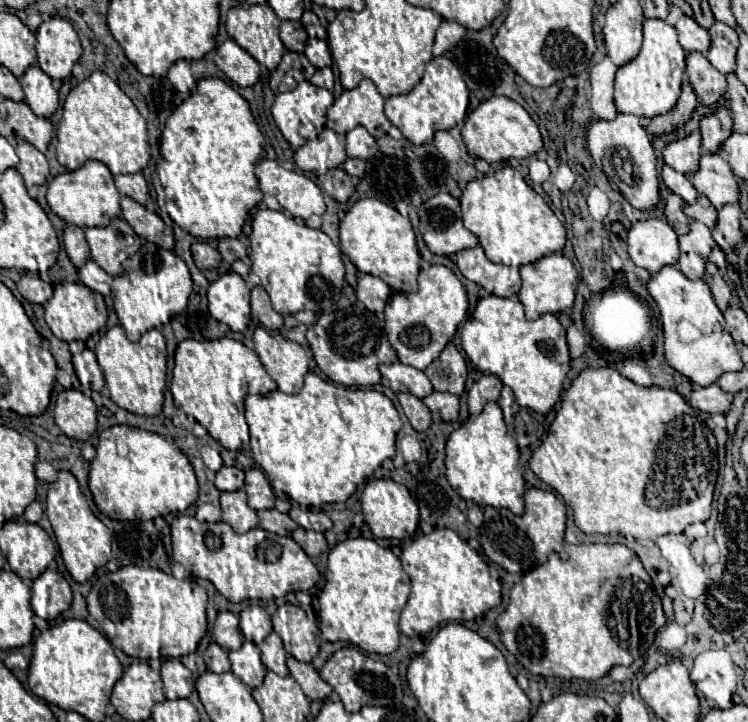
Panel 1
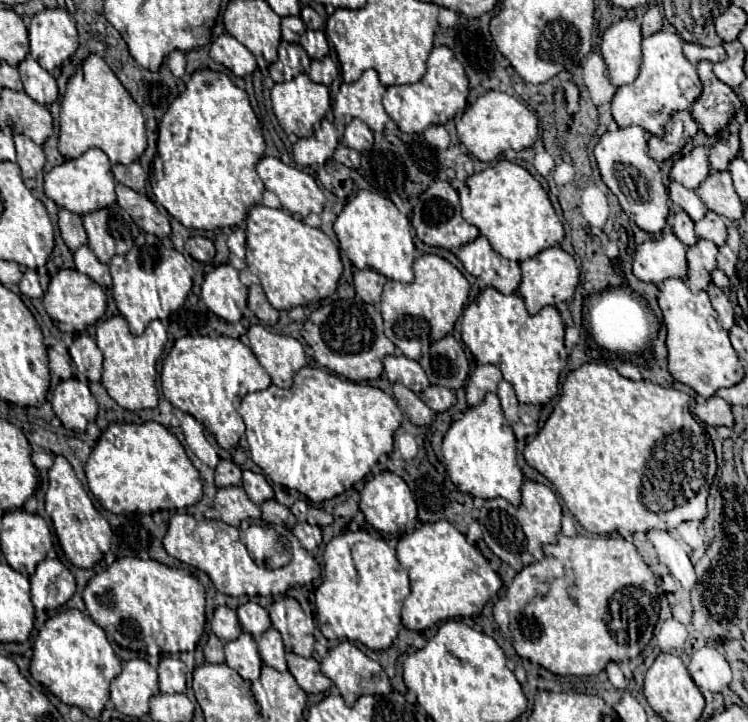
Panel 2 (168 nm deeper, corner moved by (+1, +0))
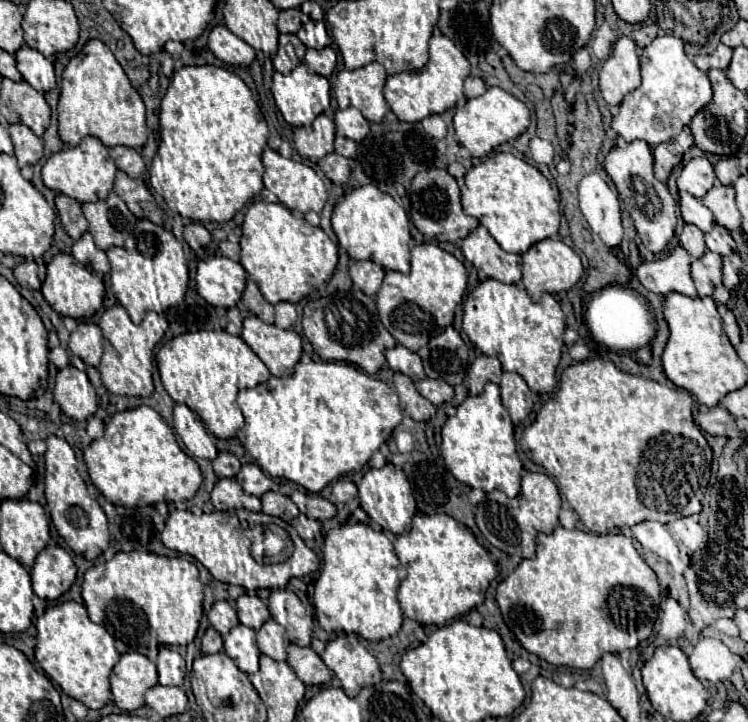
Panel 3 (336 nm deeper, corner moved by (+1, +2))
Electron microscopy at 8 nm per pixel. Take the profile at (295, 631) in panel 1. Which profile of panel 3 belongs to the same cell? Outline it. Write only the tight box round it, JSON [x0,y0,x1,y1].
[268,590,312,646]

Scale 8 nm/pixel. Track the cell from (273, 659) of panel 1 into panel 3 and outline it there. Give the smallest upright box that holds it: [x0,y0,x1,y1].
[256,620,286,660]

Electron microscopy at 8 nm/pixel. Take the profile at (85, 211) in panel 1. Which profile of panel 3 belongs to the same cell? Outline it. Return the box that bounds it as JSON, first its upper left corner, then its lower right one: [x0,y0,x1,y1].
[42,136,118,202]

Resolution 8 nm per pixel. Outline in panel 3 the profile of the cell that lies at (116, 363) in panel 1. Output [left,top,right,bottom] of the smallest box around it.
[98,304,168,396]

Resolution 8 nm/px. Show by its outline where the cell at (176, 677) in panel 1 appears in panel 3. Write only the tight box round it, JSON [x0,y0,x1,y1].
[156,648,186,686]

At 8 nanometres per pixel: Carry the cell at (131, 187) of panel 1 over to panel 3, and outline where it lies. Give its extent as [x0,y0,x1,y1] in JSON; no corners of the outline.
[110,146,146,178]

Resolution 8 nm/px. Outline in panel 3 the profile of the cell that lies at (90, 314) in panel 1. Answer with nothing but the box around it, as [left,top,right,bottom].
[42,254,104,320]

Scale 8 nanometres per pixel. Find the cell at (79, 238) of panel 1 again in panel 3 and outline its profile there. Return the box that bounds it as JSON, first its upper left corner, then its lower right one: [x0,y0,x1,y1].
[56,194,88,240]

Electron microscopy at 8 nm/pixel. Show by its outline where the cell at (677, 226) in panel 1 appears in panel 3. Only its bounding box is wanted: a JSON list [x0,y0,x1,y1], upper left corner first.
[680,224,706,258]

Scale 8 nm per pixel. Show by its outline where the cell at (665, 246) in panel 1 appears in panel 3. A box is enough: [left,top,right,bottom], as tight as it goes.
[636,248,696,298]

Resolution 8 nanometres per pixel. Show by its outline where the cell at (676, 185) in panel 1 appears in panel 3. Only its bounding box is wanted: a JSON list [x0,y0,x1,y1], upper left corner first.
[680,192,714,232]

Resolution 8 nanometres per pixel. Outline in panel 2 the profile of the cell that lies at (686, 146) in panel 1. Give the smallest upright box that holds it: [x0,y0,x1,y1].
[670,146,710,190]

